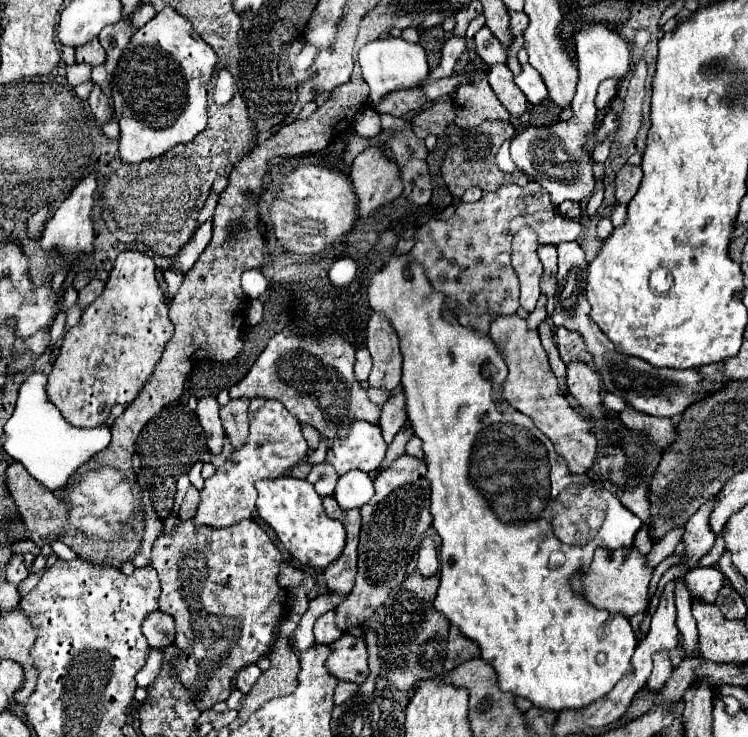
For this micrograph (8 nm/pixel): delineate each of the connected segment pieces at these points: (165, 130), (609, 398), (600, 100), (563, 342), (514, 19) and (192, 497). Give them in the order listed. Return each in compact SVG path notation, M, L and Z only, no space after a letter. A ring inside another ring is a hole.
M165 6L153 20L139 28L127 50L123 52L117 70L113 72L113 102L115 116L121 126L119 136L119 156L123 162L143 162L163 152L171 150L177 144L191 142L207 126L207 82L213 76L217 62L215 50L193 32L191 22L181 16L171 6Z
M605 394L605 398L603 398L603 404L605 404L605 408L609 408L609 410L613 410L613 412L623 412L623 408L627 408L627 402L621 398L621 396L615 396L615 394Z
M609 78L609 80L603 80L603 82L599 84L597 98L595 98L595 106L597 106L599 110L607 108L607 106L609 106L609 102L611 102L611 98L617 94L617 82L619 82L619 80Z
M557 328L557 346L559 346L561 358L565 364L569 364L573 360L591 364L591 354L587 352L587 346L583 344L583 338L579 336L579 332L573 332L567 328Z
M509 12L509 28L511 28L511 36L519 36L521 32L525 32L527 28L527 14L525 12Z
M191 488L181 504L181 510L179 510L179 520L191 520L197 512L197 504L199 504L199 492L195 488Z

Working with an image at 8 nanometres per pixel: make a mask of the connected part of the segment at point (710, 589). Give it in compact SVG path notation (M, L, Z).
M697 566L685 576L685 586L693 600L713 604L723 586L723 574L717 566Z

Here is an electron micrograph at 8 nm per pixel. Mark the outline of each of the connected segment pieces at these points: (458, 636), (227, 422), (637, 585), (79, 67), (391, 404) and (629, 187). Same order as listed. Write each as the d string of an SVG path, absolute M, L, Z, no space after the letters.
M451 626L451 634L449 634L449 648L447 648L447 658L445 658L445 672L451 672L453 668L457 668L459 664L477 658L479 646L473 640L467 640L457 626Z
M241 398L241 400L231 400L227 406L221 408L221 422L233 448L241 448L241 444L247 440L247 432L249 432L247 406L249 400Z
M635 548L631 550L629 558L623 556L623 552L603 552L597 550L595 558L585 574L579 574L573 578L573 586L599 610L607 610L611 614L623 614L627 618L645 612L647 608L647 592L651 582L653 570L645 564L645 556L639 554Z
M73 64L73 66L67 66L67 82L69 86L79 86L83 82L91 80L91 68L87 64Z
M401 386L395 390L395 394L391 394L391 400L387 400L387 404L383 406L383 414L381 414L381 432L383 438L387 440L387 444L393 440L393 436L403 428L403 424L407 422L407 412L405 412L405 394L401 390Z
M625 164L615 178L615 196L619 204L629 204L641 186L641 168Z

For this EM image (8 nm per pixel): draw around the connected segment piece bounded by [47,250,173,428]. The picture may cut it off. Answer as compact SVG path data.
M121 252L113 264L103 294L83 312L81 322L71 328L61 344L61 352L53 364L47 382L47 396L59 408L63 418L79 428L95 428L105 424L115 404L131 404L145 386L155 364L159 362L167 340L173 336L173 324L167 318L165 296L155 280L153 258L141 252Z

